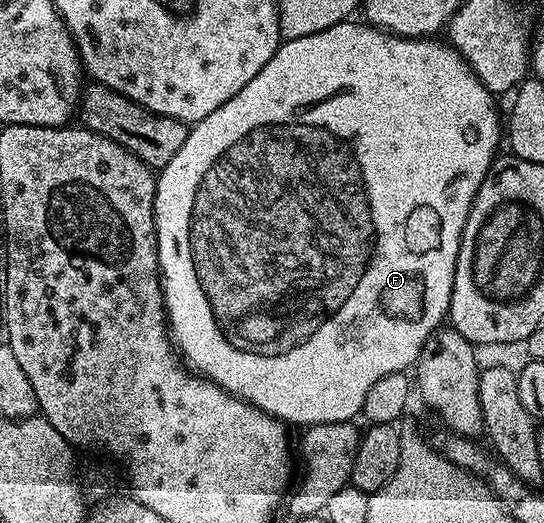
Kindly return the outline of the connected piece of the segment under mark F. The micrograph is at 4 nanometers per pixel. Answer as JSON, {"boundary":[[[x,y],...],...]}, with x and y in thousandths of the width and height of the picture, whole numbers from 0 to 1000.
{"boundary":[[[634,40],[614,48],[607,55],[592,55],[592,63],[570,63],[570,71],[548,71],[517,80],[515,92],[489,117],[489,124],[423,193],[415,193],[393,216],[379,226],[351,237],[342,270],[313,308],[292,321],[287,335],[287,375],[283,377],[283,430],[287,432],[287,489],[294,509],[294,553],[301,560],[301,593],[305,597],[305,625],[313,635],[313,646],[322,669],[335,681],[336,692],[358,715],[399,732],[412,748],[438,761],[463,771],[474,782],[482,782],[491,793],[520,805],[524,811],[559,809],[636,809],[653,803],[664,792],[673,750],[680,736],[695,728],[695,721],[710,721],[726,709],[748,711],[763,696],[772,681],[776,660],[792,644],[796,633],[824,610],[824,585],[831,566],[835,533],[835,507],[842,491],[842,468],[849,453],[849,438],[857,430],[857,415],[868,398],[871,377],[886,354],[886,346],[897,337],[897,325],[904,306],[915,294],[912,279],[923,273],[923,228],[912,222],[908,184],[886,163],[881,147],[868,138],[864,124],[822,80],[800,82],[794,71],[770,71],[767,75],[744,75],[741,67],[719,65],[689,48],[675,42],[647,44]]]}

